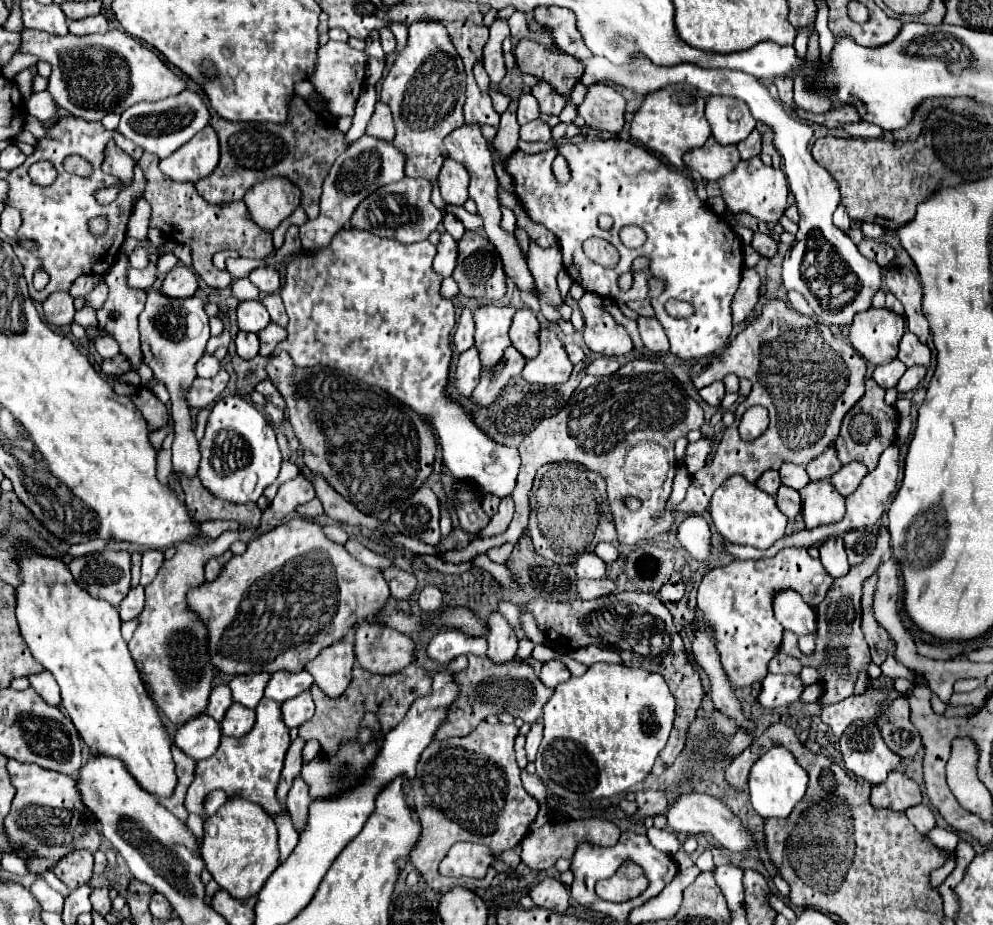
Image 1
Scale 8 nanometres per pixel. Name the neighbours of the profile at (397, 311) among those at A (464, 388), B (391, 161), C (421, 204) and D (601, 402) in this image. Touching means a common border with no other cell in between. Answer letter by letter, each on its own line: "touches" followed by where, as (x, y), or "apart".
A: touches (450, 376)
B: touches (326, 246)
C: touches (385, 237)
D: touches (518, 470)

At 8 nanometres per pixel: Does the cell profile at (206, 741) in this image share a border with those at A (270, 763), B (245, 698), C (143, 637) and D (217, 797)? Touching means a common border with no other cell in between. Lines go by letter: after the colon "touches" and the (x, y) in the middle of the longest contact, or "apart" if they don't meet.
A: touches (214, 754)
B: apart
C: touches (191, 720)
D: apart

